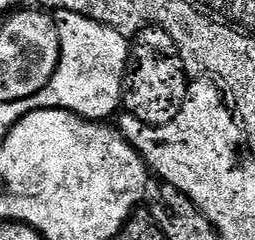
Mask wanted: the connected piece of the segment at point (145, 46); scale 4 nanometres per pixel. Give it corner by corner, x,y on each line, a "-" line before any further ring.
148,26
142,32
135,33
127,57
127,73
123,76
122,107
125,109
126,115
136,116
141,124
152,124
158,128
162,124
173,122
173,118
177,118
177,114
187,97
188,83
189,73
183,67
173,38
169,38
169,34
164,28

